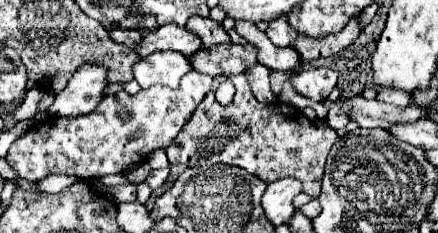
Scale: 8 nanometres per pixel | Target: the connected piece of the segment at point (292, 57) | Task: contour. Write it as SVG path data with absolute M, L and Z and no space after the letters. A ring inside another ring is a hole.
M236 21L234 29L242 35L250 45L258 49L258 63L274 71L292 71L300 65L300 57L292 47L274 47L274 43L262 33L256 25L246 21Z

